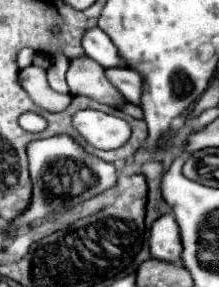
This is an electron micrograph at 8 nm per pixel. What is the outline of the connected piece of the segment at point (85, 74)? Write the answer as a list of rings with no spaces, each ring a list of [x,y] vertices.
[[[90,58],[72,60],[66,72],[66,80],[72,96],[88,96],[100,104],[120,108],[138,120],[144,118],[142,110],[126,102],[124,96],[110,84],[110,80],[106,80],[106,70]]]

